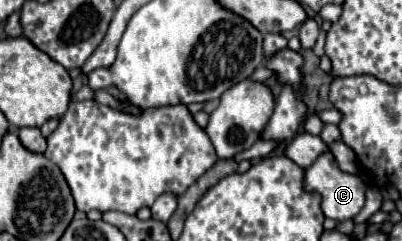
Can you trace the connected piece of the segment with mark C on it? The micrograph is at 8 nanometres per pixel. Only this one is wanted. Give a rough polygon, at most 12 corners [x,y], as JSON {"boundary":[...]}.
{"boundary":[[332,153],[306,169],[322,211],[348,221],[364,207],[366,181]]}

